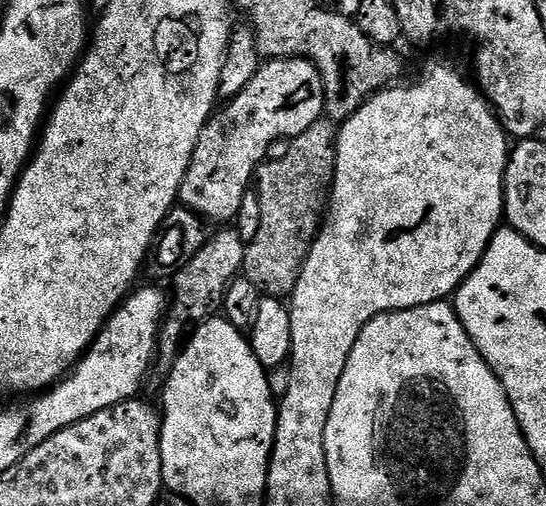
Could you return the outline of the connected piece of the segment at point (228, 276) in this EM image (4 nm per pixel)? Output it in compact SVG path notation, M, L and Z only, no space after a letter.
M221 228L217 235L210 237L203 244L203 248L199 248L199 252L195 252L195 256L191 256L191 260L186 266L182 266L180 270L172 275L173 294L171 290L171 301L168 303L165 311L165 317L161 323L161 332L157 335L157 356L155 359L155 370L161 373L161 376L168 375L176 362L179 351L182 349L183 340L188 339L193 333L195 324L202 321L203 316L217 316L222 313L225 305L225 297L227 296L227 288L233 282L233 279L242 273L245 265L245 241L239 236L239 232L235 228Z

